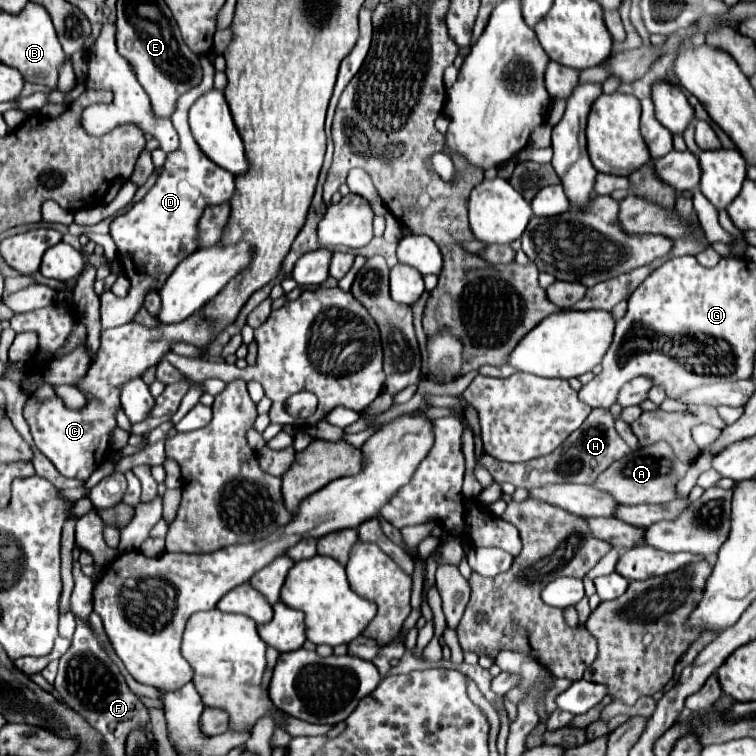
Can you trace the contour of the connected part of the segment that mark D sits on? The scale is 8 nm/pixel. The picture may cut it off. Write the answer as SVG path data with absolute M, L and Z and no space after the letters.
M201 57L203 65L203 81L189 93L181 95L177 103L177 111L173 113L171 121L179 133L179 149L173 153L167 153L163 171L157 177L157 183L151 187L151 191L135 203L127 213L117 215L111 221L111 239L117 245L119 263L123 269L123 275L131 281L131 289L125 297L115 297L113 293L101 295L101 323L103 329L117 327L123 323L129 323L135 313L141 309L145 295L151 289L161 289L165 285L169 273L197 251L199 243L199 231L197 223L209 205L221 205L227 203L235 193L235 175L215 165L205 153L195 145L195 139L191 135L189 123L187 123L187 111L193 105L193 101L205 91L213 89L213 65L207 61L207 57Z

